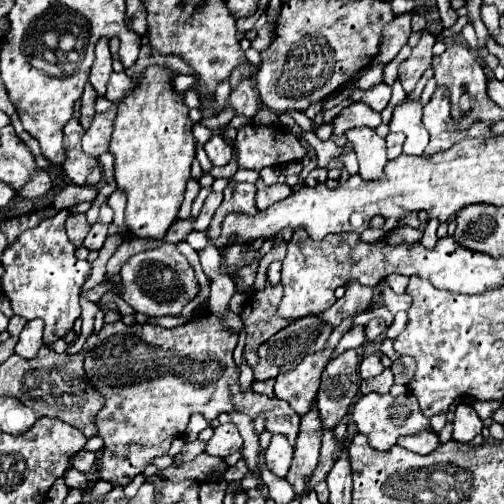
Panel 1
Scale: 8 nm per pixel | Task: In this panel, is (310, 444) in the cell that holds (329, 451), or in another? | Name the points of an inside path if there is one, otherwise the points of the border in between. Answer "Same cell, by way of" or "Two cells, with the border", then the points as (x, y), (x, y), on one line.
Two cells, with the border (304, 494), (303, 489), (305, 489), (306, 478), (316, 469), (316, 466), (318, 465), (318, 458), (323, 433), (325, 432), (325, 429)

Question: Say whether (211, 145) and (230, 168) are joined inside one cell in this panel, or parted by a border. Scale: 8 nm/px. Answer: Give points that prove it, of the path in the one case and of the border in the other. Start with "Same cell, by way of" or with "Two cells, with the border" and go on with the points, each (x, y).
Two cells, with the border (224, 167), (226, 166), (226, 164), (228, 164), (228, 162), (230, 162), (233, 154), (232, 147), (227, 142)

